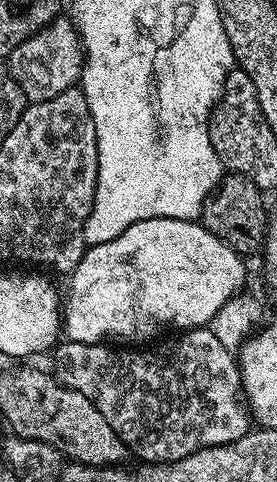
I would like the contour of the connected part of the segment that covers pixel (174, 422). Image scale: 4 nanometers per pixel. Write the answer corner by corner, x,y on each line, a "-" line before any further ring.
196,327
192,330
184,331
178,337
172,339
175,339
172,343
167,343
164,347
157,348
156,351
147,351
151,349
119,349
123,351
114,351
111,348
114,346
111,345
92,345
89,343
72,343
70,341
63,341
63,344
60,342
54,348
54,351
56,350
54,378
64,387
68,387
70,391
76,391
86,397
99,410
101,417
105,417
105,421
109,421
113,433
117,433
117,437
121,437
124,448
128,452
132,451
139,458
139,461
144,464
181,461
185,457
189,457
203,449
220,447
226,443
237,441
241,437
245,437
253,427
253,419
249,414
248,404
241,394
241,367
233,351
226,348
207,327

